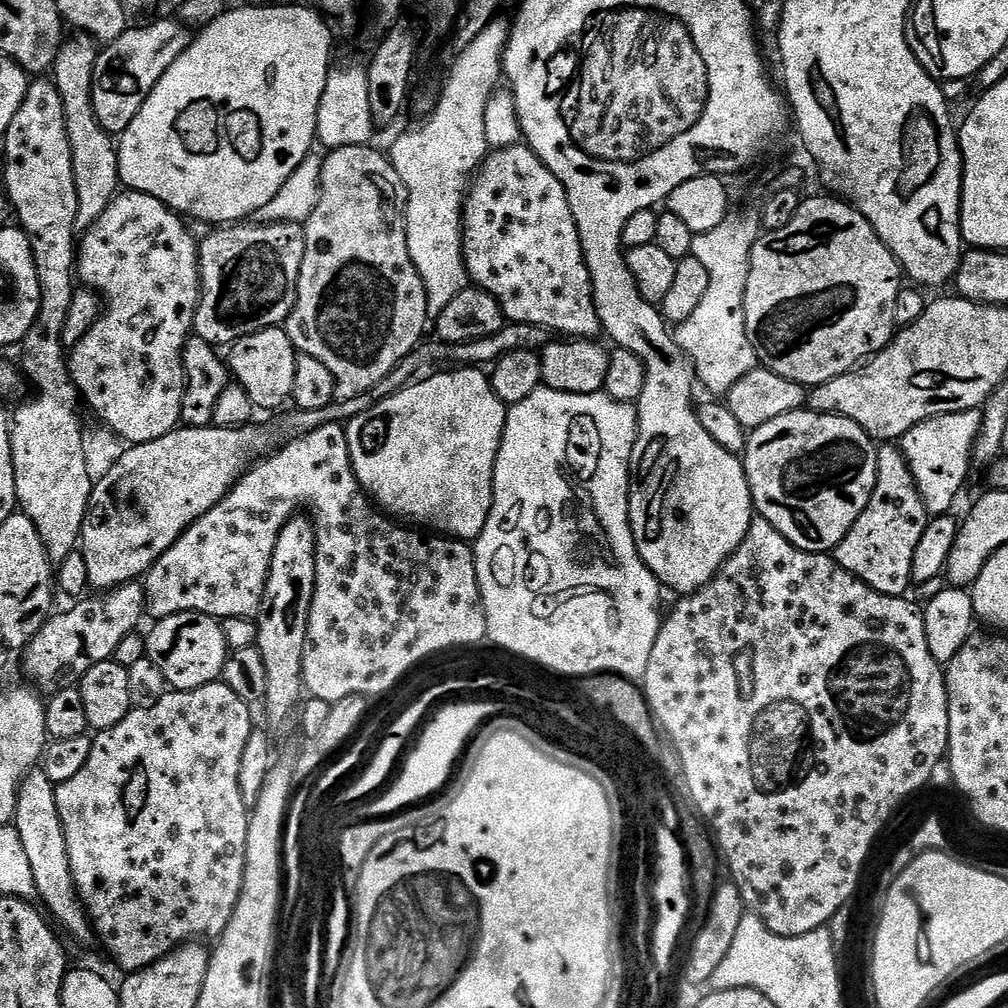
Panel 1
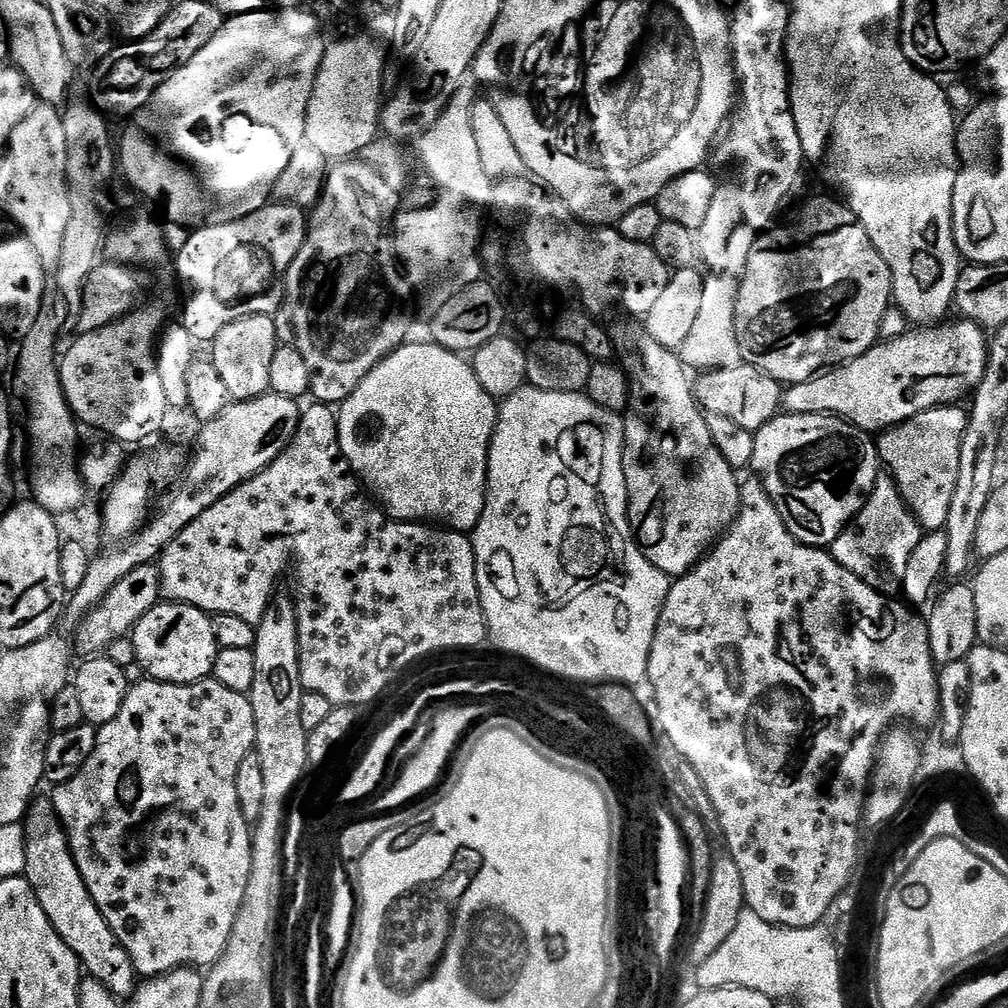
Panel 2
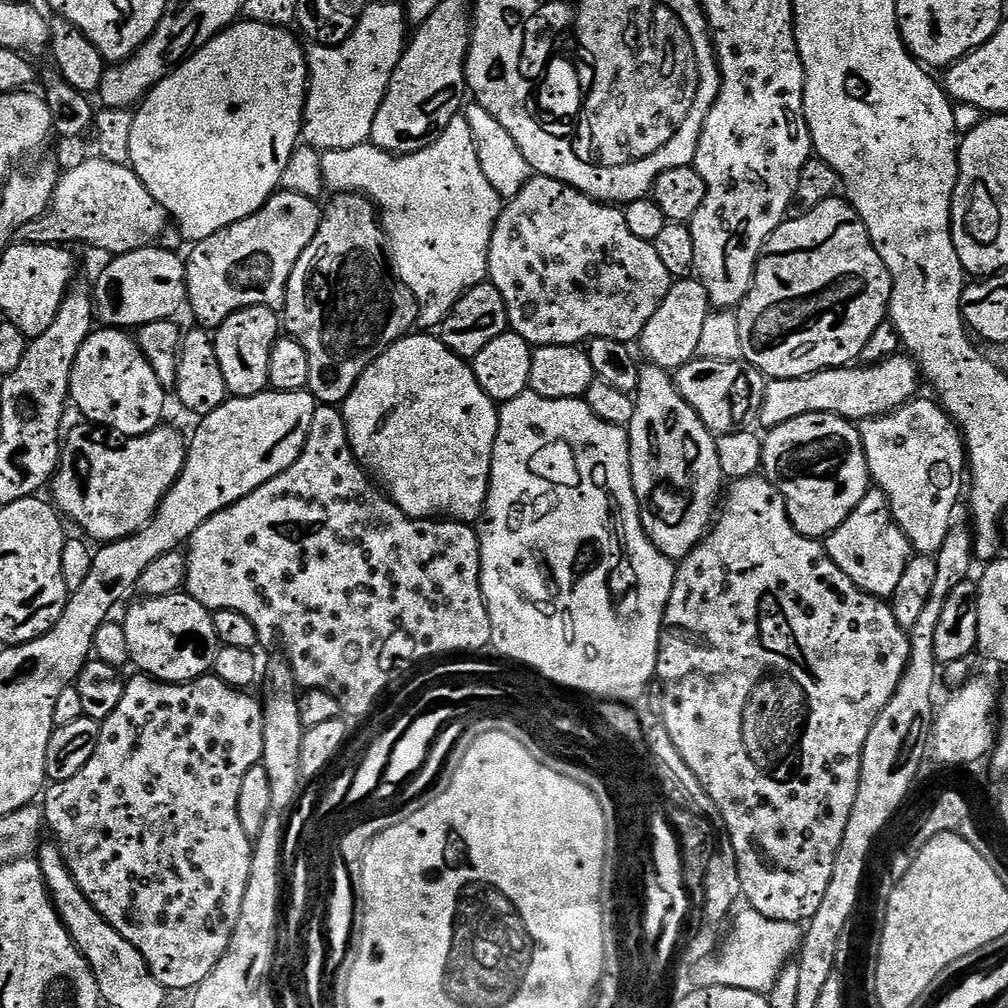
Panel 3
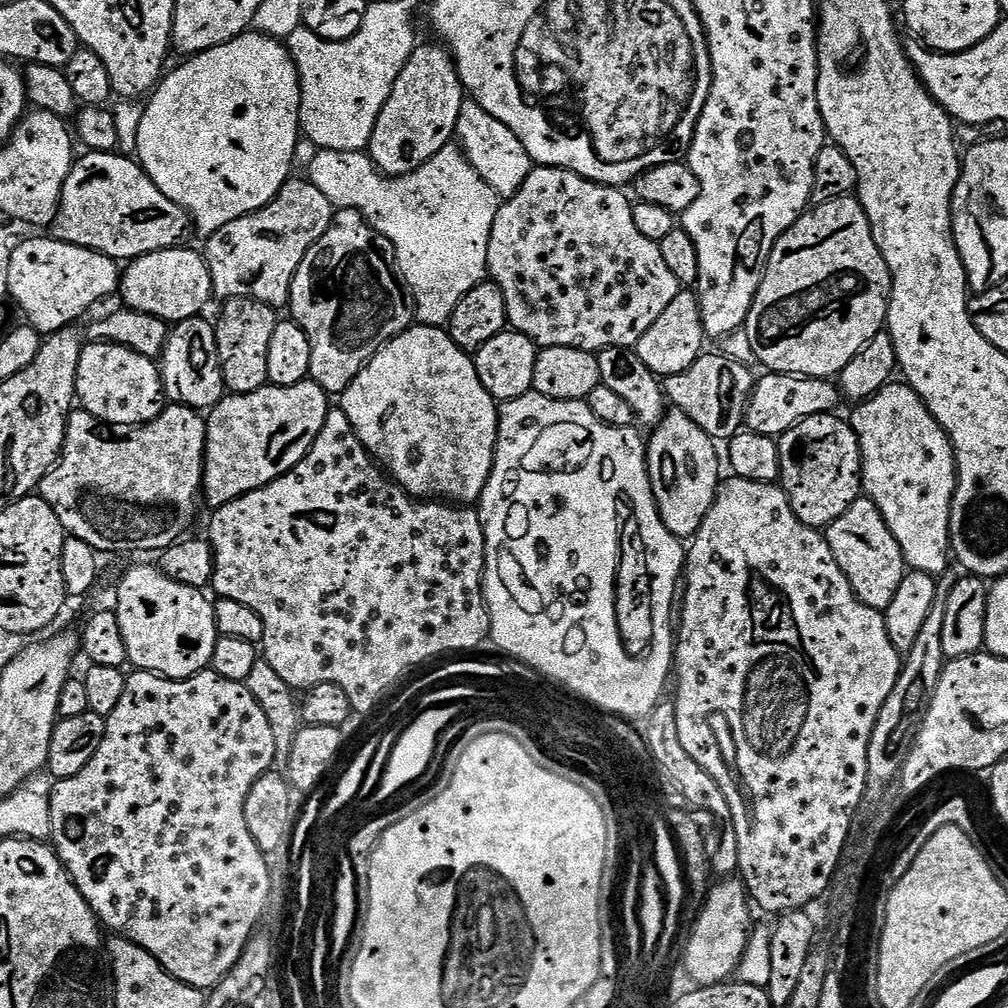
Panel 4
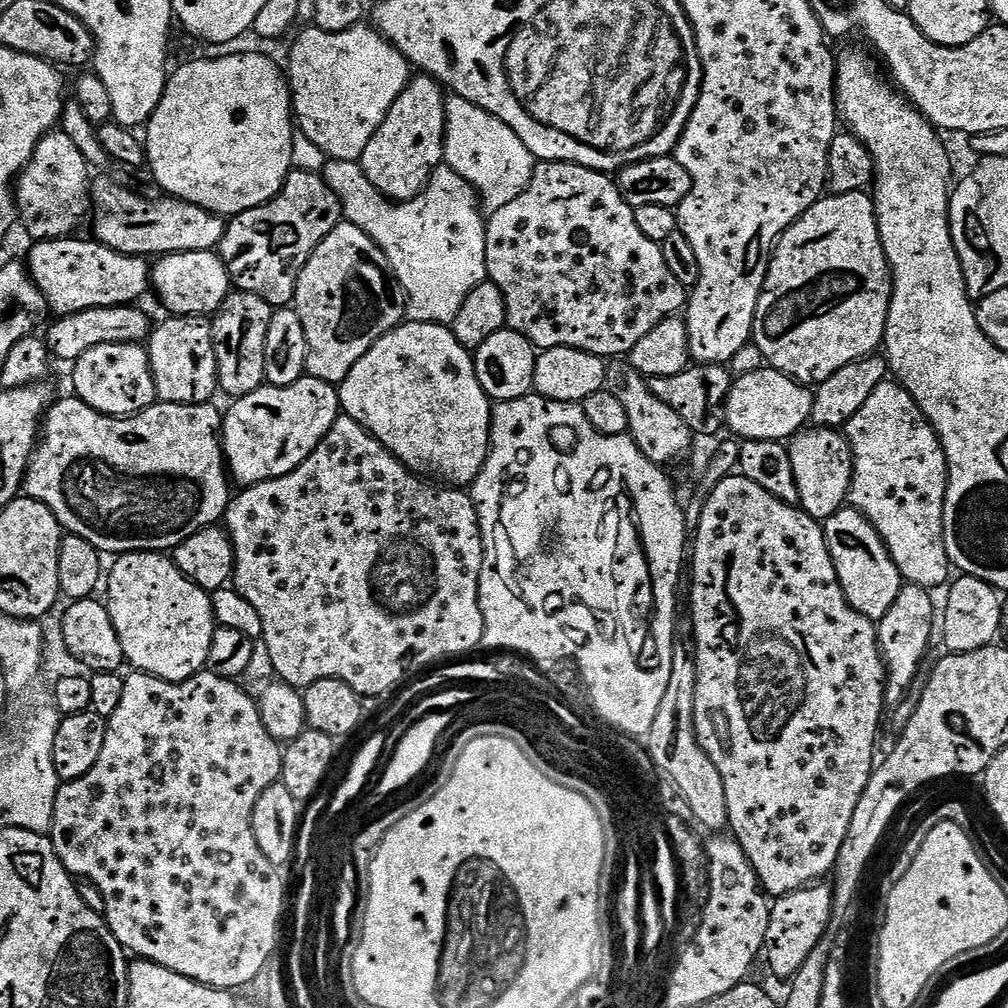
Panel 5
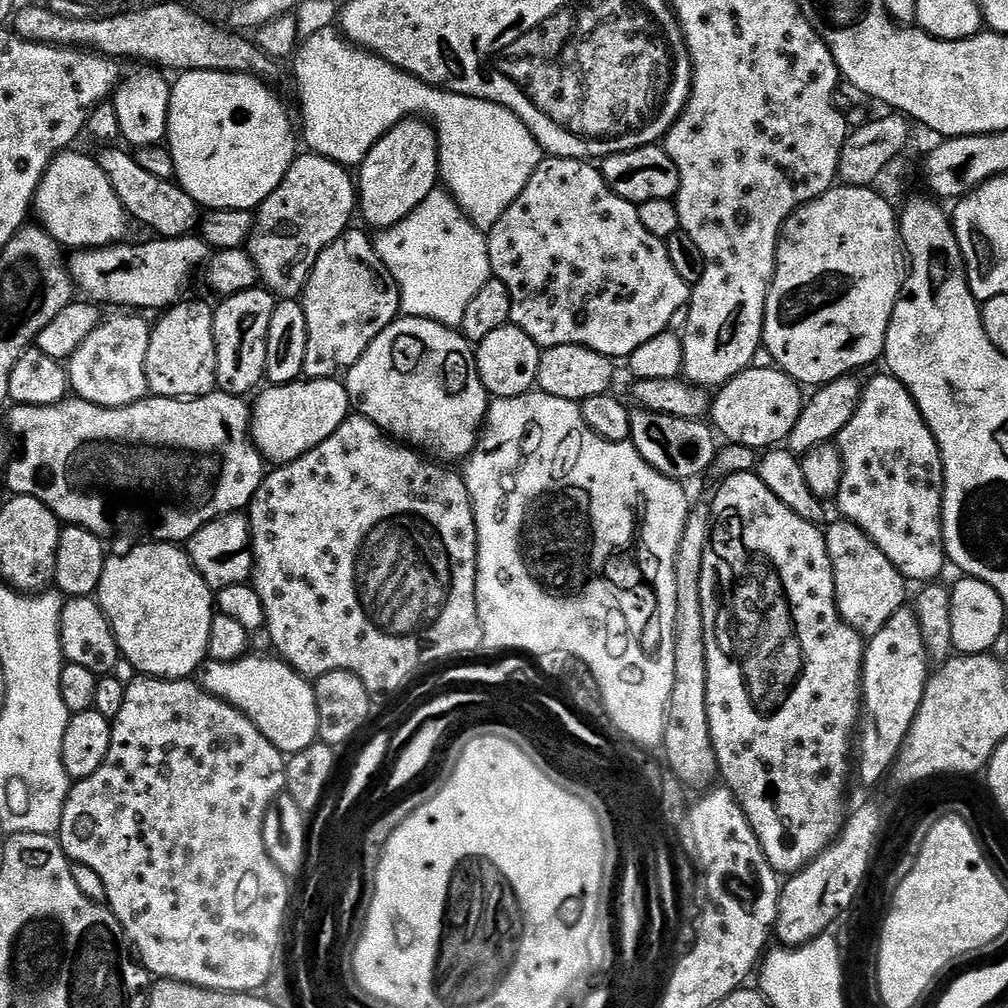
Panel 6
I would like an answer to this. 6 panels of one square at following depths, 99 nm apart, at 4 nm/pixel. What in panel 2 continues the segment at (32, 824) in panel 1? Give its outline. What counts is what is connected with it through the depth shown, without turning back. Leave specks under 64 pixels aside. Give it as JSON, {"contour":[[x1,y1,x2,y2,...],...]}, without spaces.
{"contour":[[33,799,32,805,28,808,28,815,22,821,24,837,26,838,26,870,24,876,29,886,32,887,32,892,38,898,42,910,46,910,46,918,50,918,50,926,54,926,54,930,62,938,62,942,66,942,66,946,70,946,70,950,74,950,83,971,91,979,102,982,102,986,110,989,113,996,127,998,136,991,138,983,138,973,135,966,132,965,130,954,126,954,126,950,110,930,106,918,102,918,98,906,90,898,90,890,74,862,72,847,68,844,68,833,65,832,64,823,61,822,60,815,56,813,56,808,52,805,51,799,40,799]]}

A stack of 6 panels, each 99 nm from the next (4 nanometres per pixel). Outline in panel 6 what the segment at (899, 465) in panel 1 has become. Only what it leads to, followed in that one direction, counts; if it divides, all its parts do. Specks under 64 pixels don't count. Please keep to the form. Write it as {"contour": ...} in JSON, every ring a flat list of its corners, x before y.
{"contour":[[843,518,837,519,837,521,837,524,830,525,831,523,829,523,824,532,824,541,828,547,834,574,836,608,842,619,855,632,859,632,865,638,871,638,874,634,878,634,878,630,882,630,882,626,886,626,886,622,890,622,890,618,898,609,905,607,906,581,902,573,890,562,890,558,886,558,886,554,882,554,882,550,878,550,878,546,874,546,872,539,859,526,851,524,849,520]]}

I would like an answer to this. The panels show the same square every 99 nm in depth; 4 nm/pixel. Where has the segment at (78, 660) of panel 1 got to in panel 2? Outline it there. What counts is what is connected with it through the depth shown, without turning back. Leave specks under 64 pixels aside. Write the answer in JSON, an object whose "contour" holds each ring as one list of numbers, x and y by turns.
{"contour":[[155,563,143,564,135,568,126,578,105,598,97,608,92,609,83,617,80,629,76,632,74,648,81,657,91,658,101,655,115,640,125,639,136,624,150,611,155,604,161,603,160,569]]}

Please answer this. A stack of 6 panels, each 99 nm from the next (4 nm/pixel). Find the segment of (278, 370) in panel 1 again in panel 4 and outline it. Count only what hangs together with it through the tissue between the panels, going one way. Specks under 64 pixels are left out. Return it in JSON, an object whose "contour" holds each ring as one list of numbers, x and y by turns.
{"contour":[[230,300,223,305,220,321,215,321,216,341,224,386,229,393,253,392,268,384,266,354,270,354,270,334,278,323,277,309,257,300]]}

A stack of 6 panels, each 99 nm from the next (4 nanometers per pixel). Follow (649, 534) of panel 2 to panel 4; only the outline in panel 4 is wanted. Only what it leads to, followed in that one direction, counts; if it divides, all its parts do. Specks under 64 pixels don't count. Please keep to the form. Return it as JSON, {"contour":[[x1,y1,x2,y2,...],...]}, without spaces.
{"contour":[[675,410,665,411,663,418,651,432,652,437,649,435,646,440,646,473,650,476,650,486,654,492,658,514,670,534,679,538,695,537,706,514,712,509,712,504,716,501,716,489,722,483,722,460,721,457,720,460,716,457,717,445,693,420,686,418,686,414]]}

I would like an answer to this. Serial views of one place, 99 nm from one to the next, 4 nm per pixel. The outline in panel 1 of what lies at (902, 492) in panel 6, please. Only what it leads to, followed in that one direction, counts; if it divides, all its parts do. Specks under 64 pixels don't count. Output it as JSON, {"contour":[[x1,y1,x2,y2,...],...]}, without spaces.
{"contour":[[971,408,965,412,930,418,900,437,898,447,914,474,922,502,932,516,943,516,953,511,952,503,968,480,968,468,973,467,972,447,981,424,981,409]]}

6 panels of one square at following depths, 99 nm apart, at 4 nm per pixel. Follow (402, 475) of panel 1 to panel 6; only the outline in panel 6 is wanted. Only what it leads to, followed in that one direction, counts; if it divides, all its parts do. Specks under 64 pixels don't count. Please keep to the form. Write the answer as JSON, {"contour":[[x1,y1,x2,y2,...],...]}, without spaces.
{"contour":[[421,316,398,318,386,330,382,330,382,334,378,334,378,338,374,338,374,342,370,342,370,346,364,351,362,358,358,358,356,365,348,369,346,373,346,387,348,389,349,405,359,415,365,416,370,422,374,422,374,426,378,426,382,431,388,433,393,440,413,450,419,450,421,453,427,454,429,457,435,458,440,462,452,462,448,460,460,459,460,461,463,461,471,456,472,451,476,449,477,440,480,439,490,403,489,394,484,389,484,384,480,380,480,375,476,369,476,353,473,345,469,344,459,331,447,328,445,324,439,324]]}

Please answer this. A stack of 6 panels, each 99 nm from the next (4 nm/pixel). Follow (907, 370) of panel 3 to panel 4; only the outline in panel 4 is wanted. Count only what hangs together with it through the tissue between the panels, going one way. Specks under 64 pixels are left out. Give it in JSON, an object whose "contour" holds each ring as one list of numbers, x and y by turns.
{"contour":[[782,372,764,374,764,377,757,379,752,386,752,396,748,399,748,415,746,417,747,431,754,434,766,434,773,438,779,438,785,432,791,430,795,424,802,422,811,416,826,416,837,411,836,407,842,404,842,397,839,387,827,379,809,380,799,376,786,376]]}

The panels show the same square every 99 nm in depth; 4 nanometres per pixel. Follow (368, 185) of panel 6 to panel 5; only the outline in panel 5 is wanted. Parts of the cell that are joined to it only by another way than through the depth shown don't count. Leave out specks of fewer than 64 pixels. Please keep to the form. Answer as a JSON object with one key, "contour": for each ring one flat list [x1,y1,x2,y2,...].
{"contour":[[416,74,398,94,394,106,386,114,382,126,370,138,366,150,359,158,360,169,370,178,370,182,383,196,393,202,412,200,432,177,432,173,444,164,444,131,446,130,446,92,440,81,427,74]]}

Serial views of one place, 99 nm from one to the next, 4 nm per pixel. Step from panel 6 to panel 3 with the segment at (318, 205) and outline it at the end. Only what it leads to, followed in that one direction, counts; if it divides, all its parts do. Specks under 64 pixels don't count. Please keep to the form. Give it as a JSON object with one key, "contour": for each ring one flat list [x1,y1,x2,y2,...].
{"contour":[[280,190,250,218,242,218,242,222,234,222,234,226,210,238,195,241,192,253,186,256,188,304,196,315,195,323,215,330,230,314,243,308,283,309,290,274,314,234,318,234,321,215,321,205,315,199]]}

